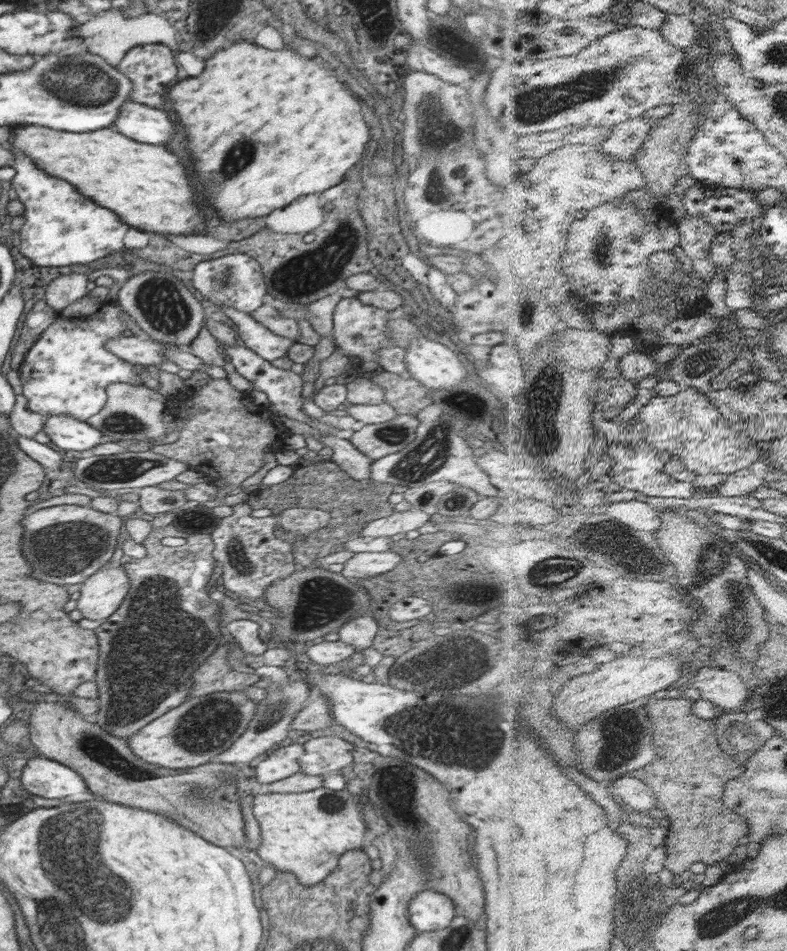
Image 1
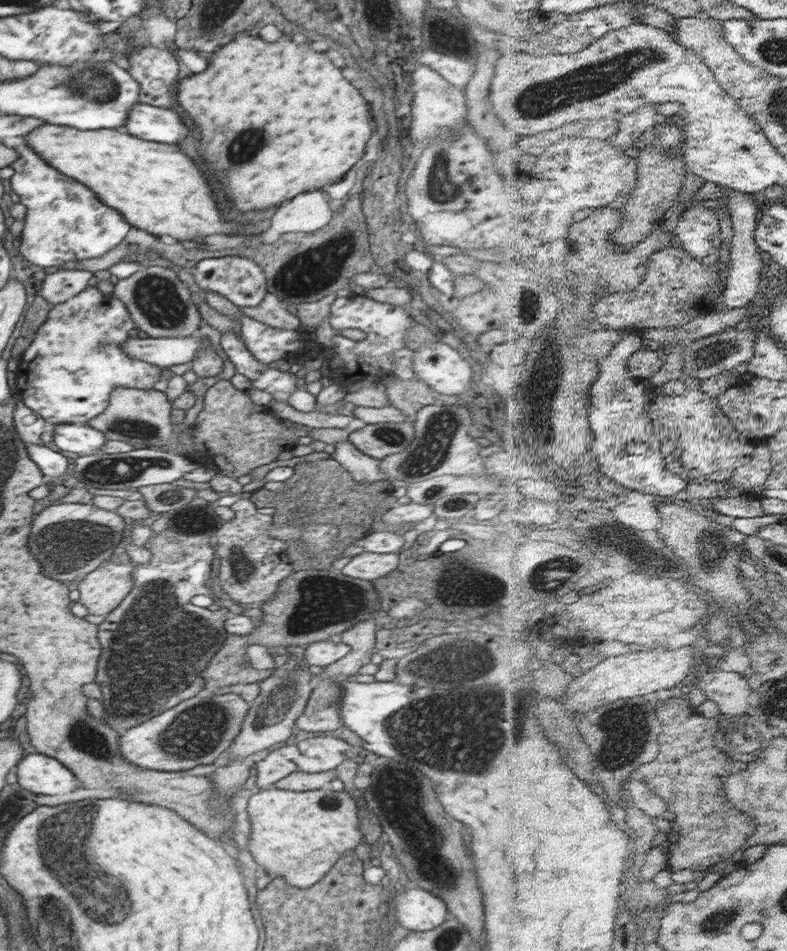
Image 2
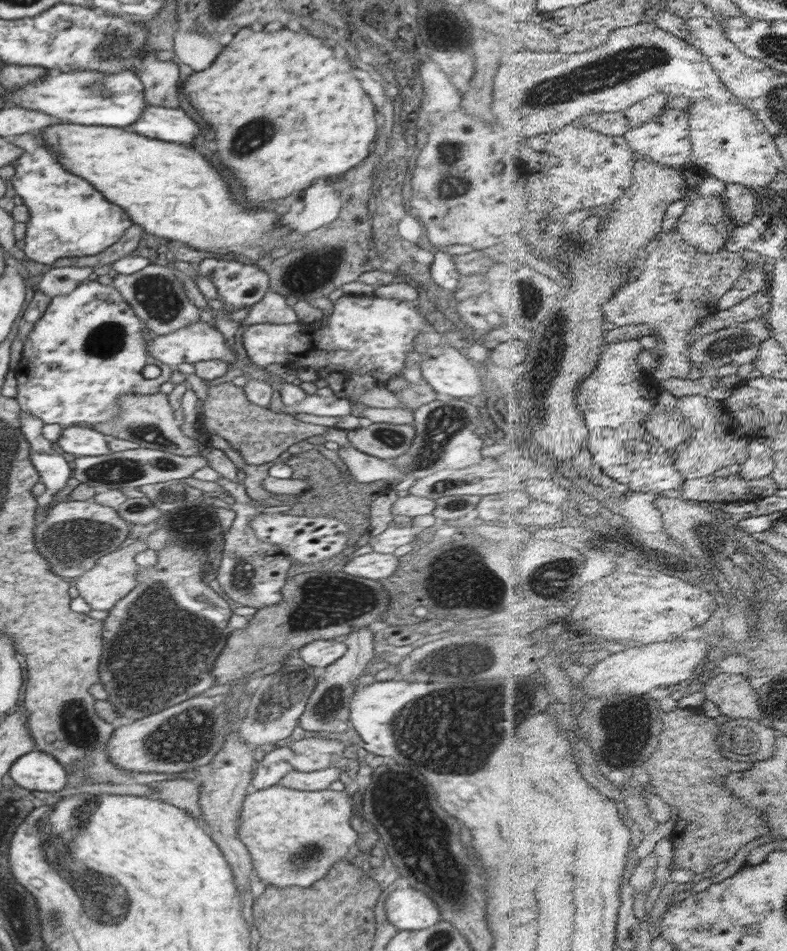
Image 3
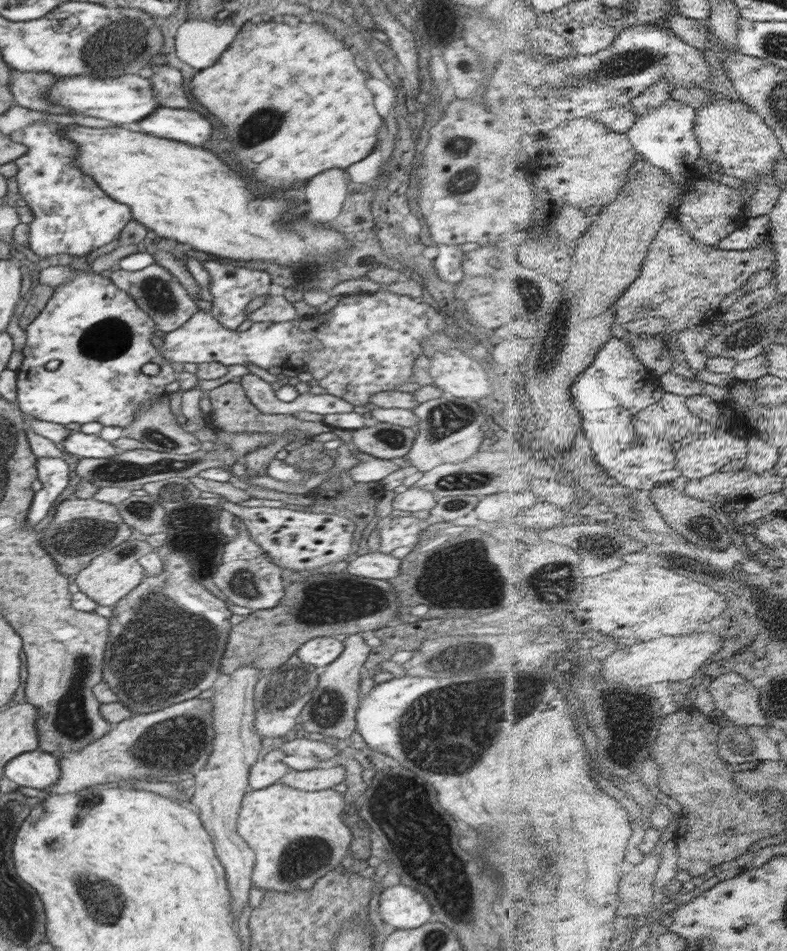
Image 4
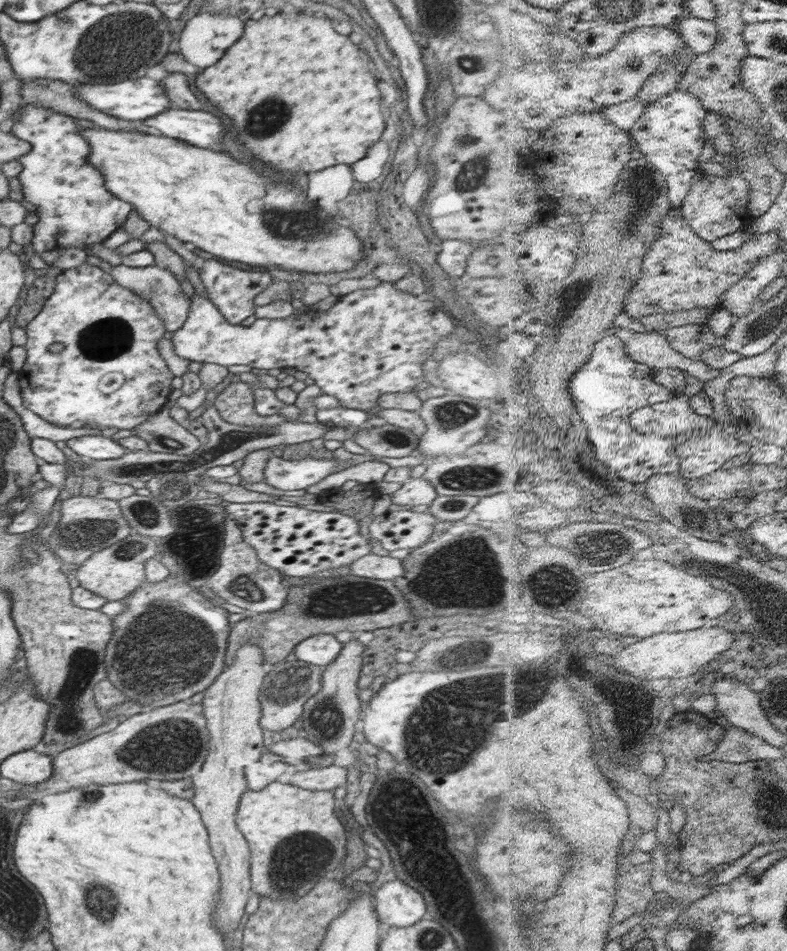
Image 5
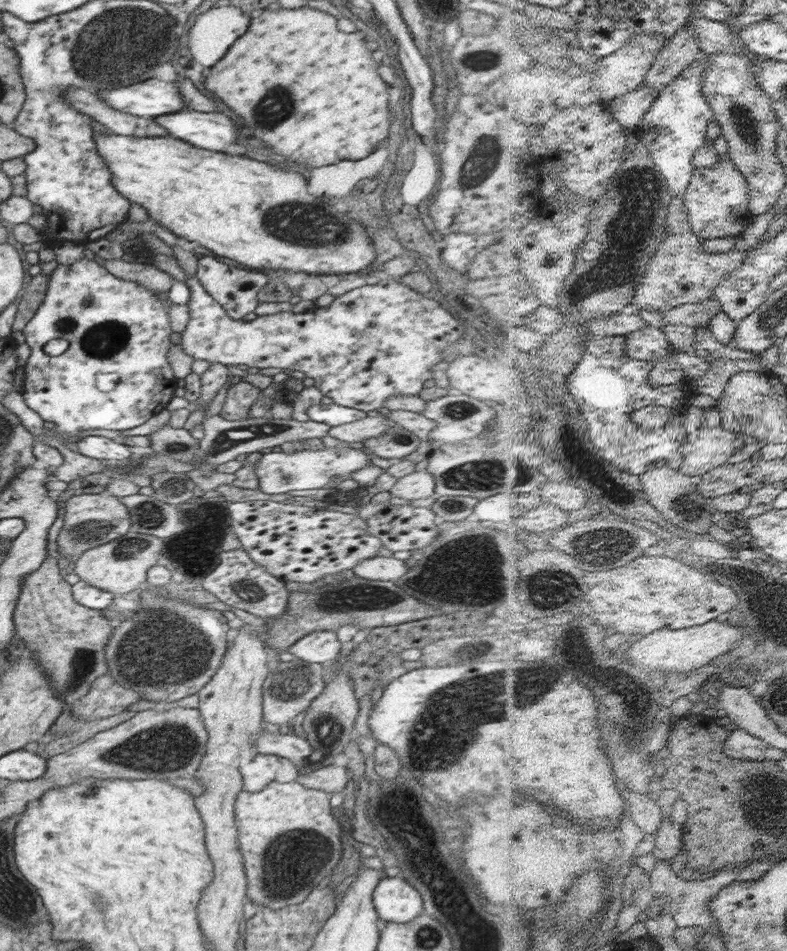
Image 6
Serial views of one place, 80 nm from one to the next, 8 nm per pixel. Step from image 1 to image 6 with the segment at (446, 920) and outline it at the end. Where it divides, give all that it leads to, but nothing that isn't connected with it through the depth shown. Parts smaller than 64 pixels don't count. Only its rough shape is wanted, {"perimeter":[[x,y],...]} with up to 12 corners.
{"perimeter":[[402,876],[380,879],[373,905],[381,923],[404,924],[424,911]]}

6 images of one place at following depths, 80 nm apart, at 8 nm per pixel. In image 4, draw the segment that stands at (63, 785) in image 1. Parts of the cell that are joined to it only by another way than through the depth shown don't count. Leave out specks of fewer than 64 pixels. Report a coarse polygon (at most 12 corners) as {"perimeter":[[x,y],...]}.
{"perimeter":[[37,749],[8,762],[18,786],[44,791],[60,778],[52,754]]}

